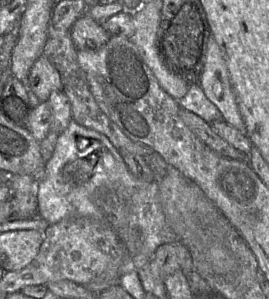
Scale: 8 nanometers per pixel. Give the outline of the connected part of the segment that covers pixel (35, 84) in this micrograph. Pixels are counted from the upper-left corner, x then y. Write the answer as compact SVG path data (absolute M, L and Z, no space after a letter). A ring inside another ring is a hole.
M44 54L31 67L26 85L40 102L48 101L53 91L62 90L60 74Z

